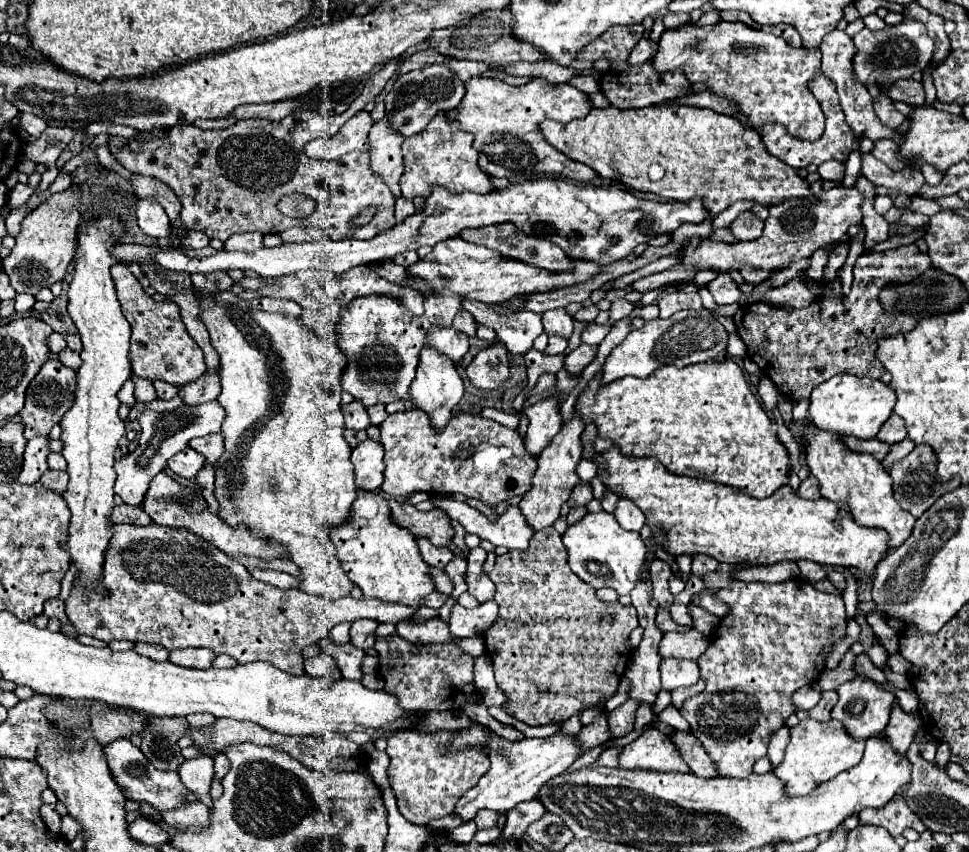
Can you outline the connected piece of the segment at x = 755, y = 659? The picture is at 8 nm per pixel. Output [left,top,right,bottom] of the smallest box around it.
[681,565,845,777]

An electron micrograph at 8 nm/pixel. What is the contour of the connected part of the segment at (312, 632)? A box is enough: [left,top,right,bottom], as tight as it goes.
[65,523,417,675]

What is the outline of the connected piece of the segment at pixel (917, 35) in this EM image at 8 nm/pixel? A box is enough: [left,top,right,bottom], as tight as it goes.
[853,19,935,85]

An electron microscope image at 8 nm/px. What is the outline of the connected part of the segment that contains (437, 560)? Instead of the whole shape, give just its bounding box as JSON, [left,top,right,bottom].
[415,537,453,569]

